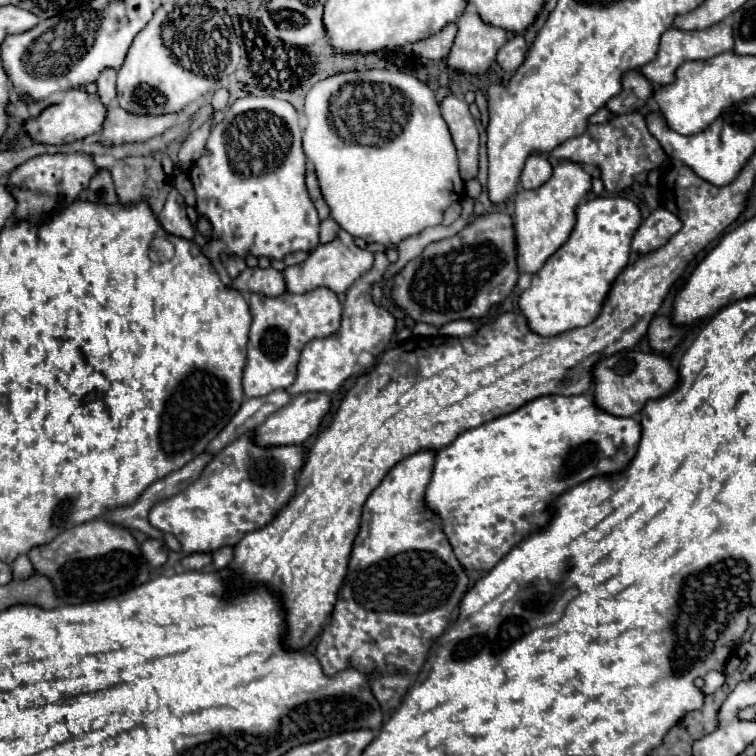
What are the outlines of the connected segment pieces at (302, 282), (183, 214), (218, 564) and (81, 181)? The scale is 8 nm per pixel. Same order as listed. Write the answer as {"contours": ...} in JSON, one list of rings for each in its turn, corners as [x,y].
{"contours":[[[[341,230],[333,242],[319,244],[305,262],[301,262],[297,266],[287,266],[283,270],[283,276],[285,276],[287,292],[299,294],[299,292],[309,292],[309,290],[325,286],[325,288],[333,290],[335,294],[345,294],[359,276],[363,276],[371,270],[371,266],[373,266],[373,254],[367,250],[361,250],[353,242],[353,236],[347,234],[345,230]]],[[[175,188],[169,192],[167,202],[165,202],[163,210],[159,212],[157,220],[159,220],[159,224],[163,226],[163,230],[167,234],[173,234],[177,238],[187,238],[187,240],[193,240],[193,236],[195,236],[193,226],[189,228],[185,200],[183,200],[183,196]]],[[[223,546],[223,548],[213,552],[213,568],[217,568],[217,570],[229,566],[231,560],[233,560],[233,548],[231,546]]],[[[41,154],[27,160],[25,164],[11,170],[7,178],[7,190],[17,202],[13,222],[29,222],[33,226],[47,224],[53,212],[79,198],[95,174],[97,168],[87,154]]]]}

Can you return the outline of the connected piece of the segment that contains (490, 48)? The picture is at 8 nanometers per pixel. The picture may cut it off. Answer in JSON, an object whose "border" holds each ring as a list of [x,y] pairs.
{"border":[[[471,8],[457,20],[457,28],[447,66],[465,74],[485,74],[495,62],[497,50],[507,42],[507,32],[483,24]]]}

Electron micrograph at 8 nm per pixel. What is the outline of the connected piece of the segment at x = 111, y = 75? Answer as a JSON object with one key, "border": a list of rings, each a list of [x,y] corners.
{"border":[[[107,68],[107,72],[103,72],[103,76],[99,76],[99,80],[97,80],[99,100],[103,104],[109,104],[111,100],[115,100],[115,76],[117,76],[117,72],[113,68]]]}

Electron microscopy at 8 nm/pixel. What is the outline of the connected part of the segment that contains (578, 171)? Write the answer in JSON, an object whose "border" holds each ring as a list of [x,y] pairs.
{"border":[[[561,162],[553,176],[535,190],[519,190],[515,194],[513,228],[517,242],[517,268],[519,274],[535,274],[545,260],[569,238],[575,226],[575,208],[591,190],[591,176],[581,164]]]}

